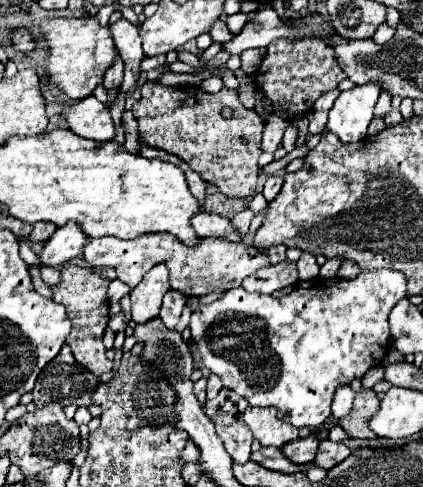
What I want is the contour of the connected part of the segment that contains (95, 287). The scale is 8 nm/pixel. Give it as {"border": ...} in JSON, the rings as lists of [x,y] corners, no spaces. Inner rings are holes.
{"border":[[[64,266],[62,282],[52,288],[54,300],[58,304],[66,306],[66,314],[72,322],[72,330],[66,338],[66,344],[72,348],[78,364],[82,364],[88,372],[94,372],[96,376],[102,376],[104,372],[112,370],[112,362],[108,360],[106,348],[102,344],[102,334],[108,324],[108,298],[106,298],[108,284],[110,284],[110,280],[96,276],[90,268]]]}

